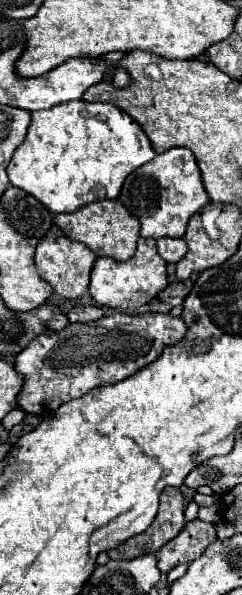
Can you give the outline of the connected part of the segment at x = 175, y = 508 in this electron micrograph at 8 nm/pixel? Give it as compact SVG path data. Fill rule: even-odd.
M167 486L161 492L161 504L159 512L153 520L153 526L149 526L143 534L131 536L125 540L121 546L111 548L107 554L113 560L131 560L147 552L155 552L161 546L165 546L171 538L175 538L177 532L185 526L185 516L183 516L185 504L183 504L183 494L179 488Z

